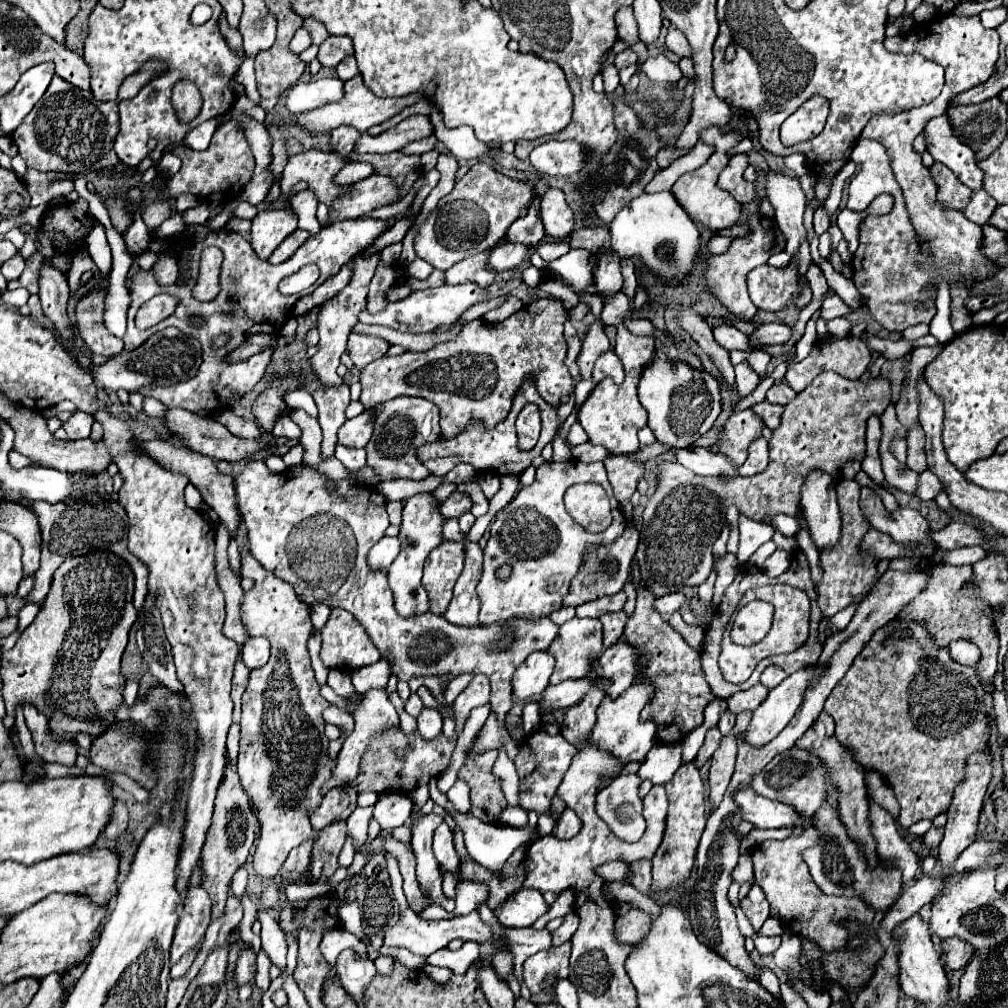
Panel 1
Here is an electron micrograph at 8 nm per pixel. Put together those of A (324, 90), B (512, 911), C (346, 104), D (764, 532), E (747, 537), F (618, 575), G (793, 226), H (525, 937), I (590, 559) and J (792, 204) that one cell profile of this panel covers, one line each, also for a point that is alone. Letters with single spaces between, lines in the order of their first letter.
A
B
C
D E
F I
G J
H

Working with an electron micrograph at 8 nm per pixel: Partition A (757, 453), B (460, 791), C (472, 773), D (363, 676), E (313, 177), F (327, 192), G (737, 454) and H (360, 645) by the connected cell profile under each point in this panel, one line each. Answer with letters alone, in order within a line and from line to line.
A
B
C
D
E F
G
H

